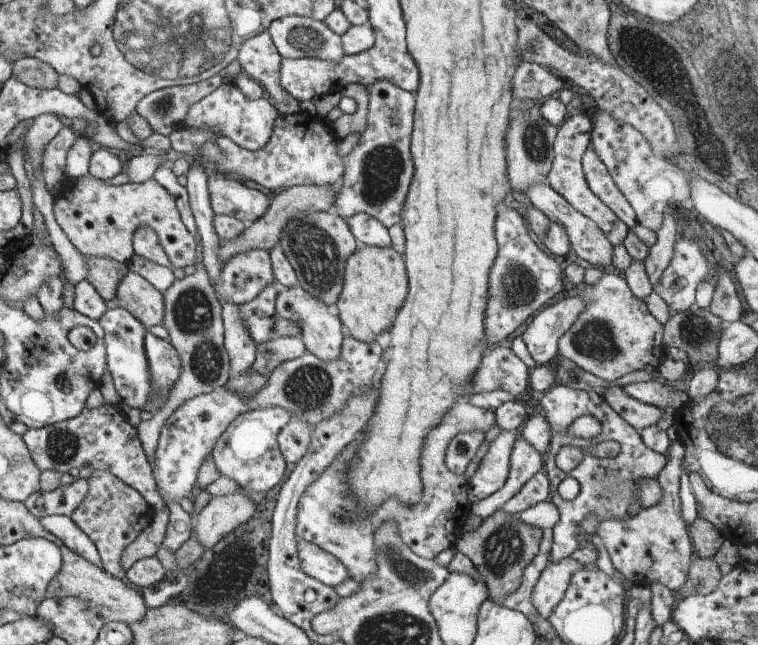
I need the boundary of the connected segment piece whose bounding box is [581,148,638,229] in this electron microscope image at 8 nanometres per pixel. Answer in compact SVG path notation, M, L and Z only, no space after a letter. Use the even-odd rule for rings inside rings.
M589 148L582 155L581 163L585 179L591 191L598 195L598 198L600 198L629 229L635 227L638 222L632 205L620 192L620 189L610 176L606 165L598 158L598 155L593 149Z

